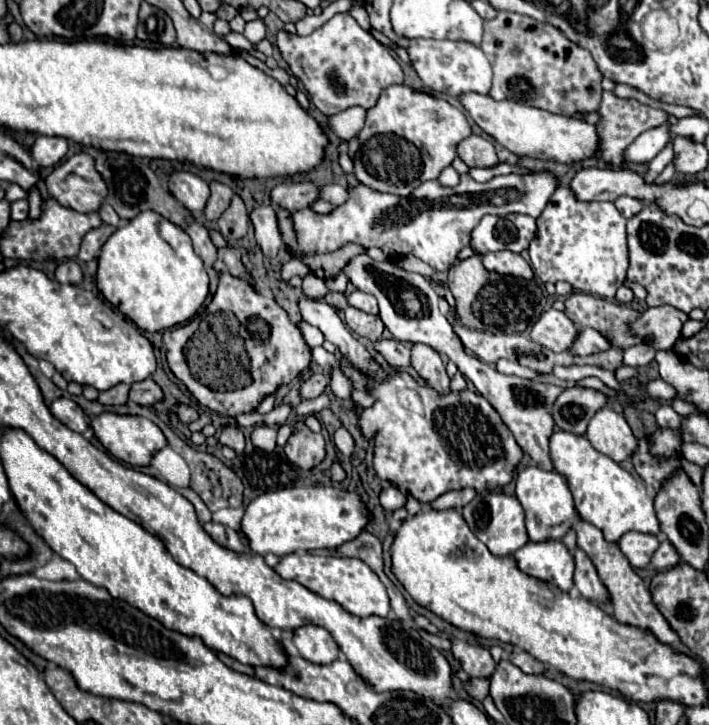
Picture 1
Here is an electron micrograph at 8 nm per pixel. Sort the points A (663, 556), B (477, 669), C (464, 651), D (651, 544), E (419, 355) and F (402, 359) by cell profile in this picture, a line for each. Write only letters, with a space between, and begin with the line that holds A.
A
B C
D
E
F

